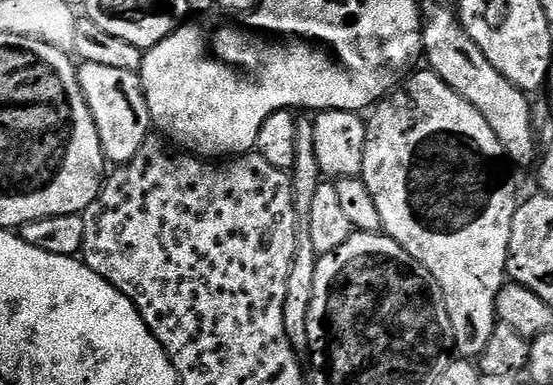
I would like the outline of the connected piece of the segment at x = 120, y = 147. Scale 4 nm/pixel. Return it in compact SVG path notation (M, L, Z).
M81 63L77 69L77 81L97 126L106 160L113 165L129 163L131 157L139 153L143 141L151 135L147 97L143 93L140 74L127 69L110 69L107 65Z

